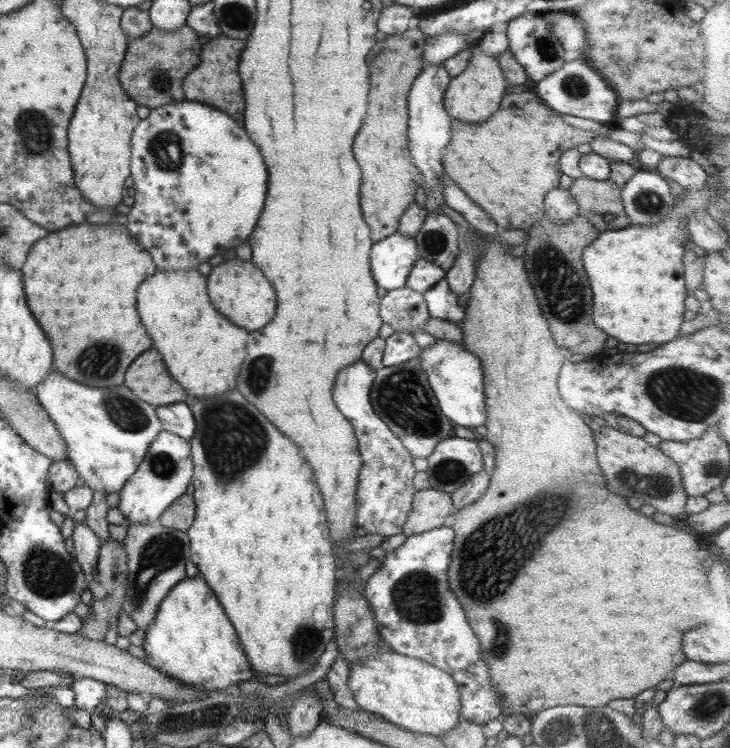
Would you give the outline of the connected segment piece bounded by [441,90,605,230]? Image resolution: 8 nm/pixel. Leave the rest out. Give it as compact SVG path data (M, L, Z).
M529 90L518 94L507 93L503 95L499 108L491 113L487 120L475 124L451 121L450 139L441 154L441 166L444 174L469 196L471 202L481 206L483 212L487 212L499 228L526 230L544 216L544 196L559 184L562 174L557 160L561 154L575 149L578 144L589 143L592 138L603 134L605 132L583 130L566 124L561 120L561 116L547 108L547 105Z

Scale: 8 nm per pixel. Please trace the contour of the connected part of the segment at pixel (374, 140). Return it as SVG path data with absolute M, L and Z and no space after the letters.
M413 26L397 35L385 35L381 41L369 50L366 56L367 70L369 74L369 90L367 110L363 126L359 128L355 140L353 140L353 156L361 168L361 188L359 188L359 204L365 224L369 226L370 239L374 243L383 237L397 231L399 218L414 199L417 186L423 186L423 176L419 170L411 164L411 156L408 152L408 112L406 105L407 93L413 80L419 76L422 70L421 53L423 53L426 36Z

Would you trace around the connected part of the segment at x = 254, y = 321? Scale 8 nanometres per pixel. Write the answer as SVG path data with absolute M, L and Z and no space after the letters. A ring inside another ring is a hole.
M224 260L222 264L211 268L205 278L211 306L218 314L223 314L227 320L231 320L235 326L253 332L269 324L269 320L275 316L277 300L273 288L251 262L239 262L239 260L225 262Z

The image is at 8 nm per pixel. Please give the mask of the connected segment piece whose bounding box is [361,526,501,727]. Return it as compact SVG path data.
M445 526L406 536L404 542L394 548L393 552L384 554L380 567L366 580L361 593L367 599L371 615L375 619L375 631L381 635L385 646L390 646L397 654L422 660L451 676L459 693L459 718L481 727L490 720L500 718L500 695L499 692L495 692L495 688L491 688L491 680L483 664L483 658L479 654L479 644L475 640L475 634L467 624L465 614L449 588L447 567L453 539L452 528Z

